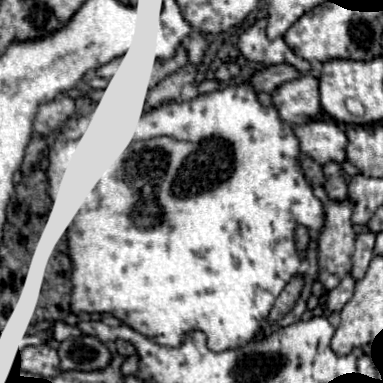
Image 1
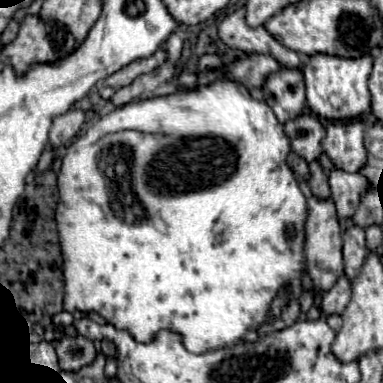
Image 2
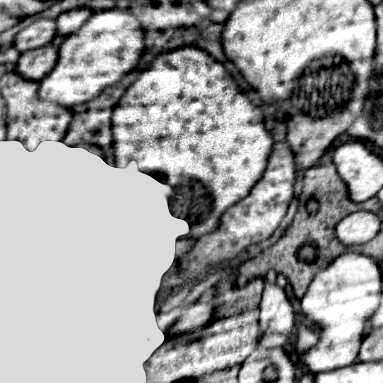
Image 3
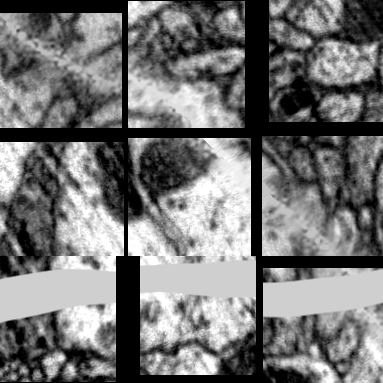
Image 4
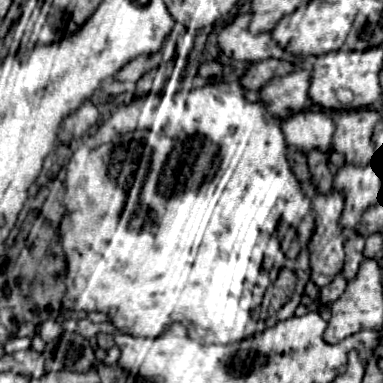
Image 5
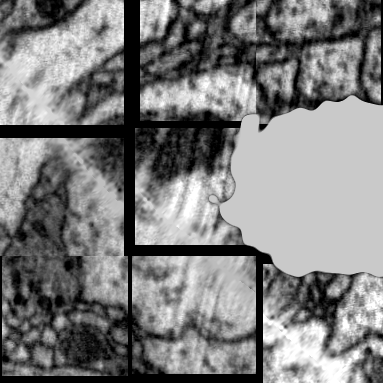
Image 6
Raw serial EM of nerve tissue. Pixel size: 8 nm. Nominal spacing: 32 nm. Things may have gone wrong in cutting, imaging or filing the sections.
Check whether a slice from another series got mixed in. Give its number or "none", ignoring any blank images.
3

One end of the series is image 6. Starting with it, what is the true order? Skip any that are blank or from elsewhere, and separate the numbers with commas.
6, 5, 1, 2, 4

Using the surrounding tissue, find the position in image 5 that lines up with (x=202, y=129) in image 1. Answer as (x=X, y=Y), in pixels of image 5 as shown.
(x=183, y=127)

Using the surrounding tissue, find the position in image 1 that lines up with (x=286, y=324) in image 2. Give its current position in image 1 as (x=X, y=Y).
(x=290, y=320)

